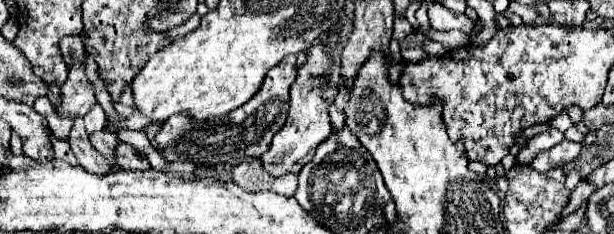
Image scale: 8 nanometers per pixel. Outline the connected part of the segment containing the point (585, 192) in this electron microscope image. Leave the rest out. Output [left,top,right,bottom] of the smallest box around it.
[564,179,596,217]

